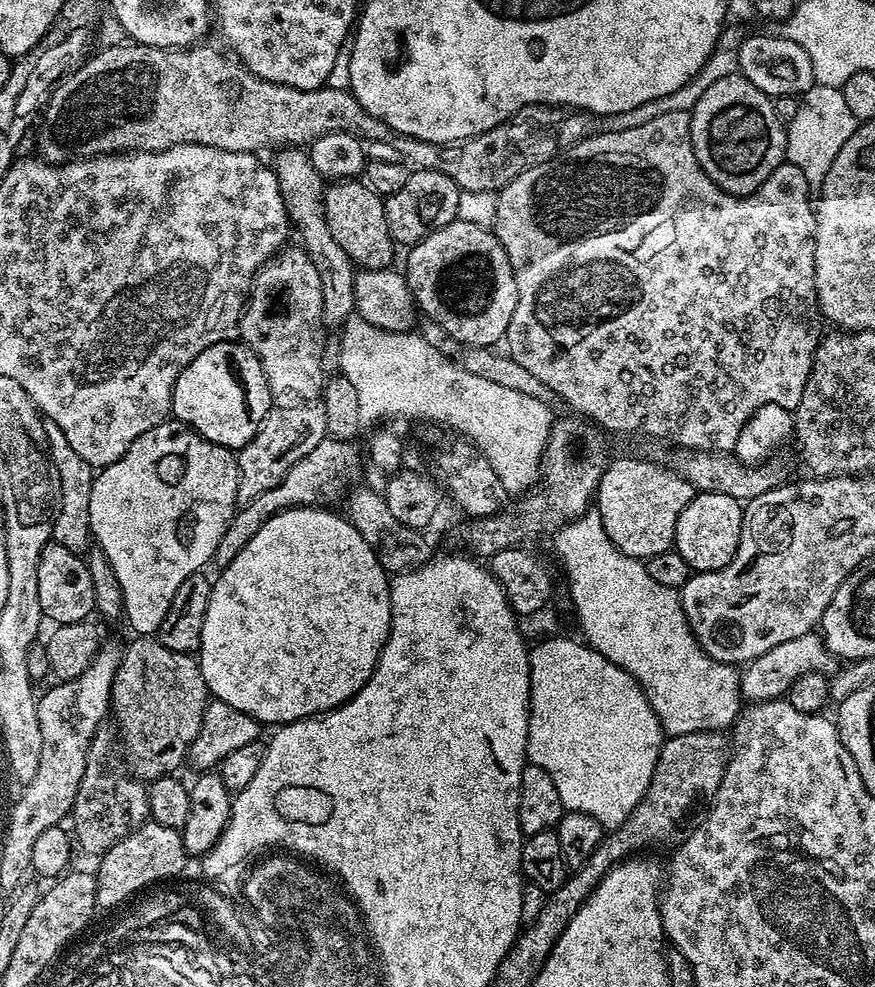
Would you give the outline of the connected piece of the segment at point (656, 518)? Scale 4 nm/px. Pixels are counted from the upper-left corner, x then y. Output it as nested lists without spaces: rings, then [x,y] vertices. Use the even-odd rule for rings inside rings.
[[[613,459],[605,468],[594,497],[595,511],[600,513],[606,534],[622,550],[636,560],[647,560],[662,550],[673,547],[676,527],[682,510],[691,502],[694,489],[691,479],[667,472],[644,460]]]

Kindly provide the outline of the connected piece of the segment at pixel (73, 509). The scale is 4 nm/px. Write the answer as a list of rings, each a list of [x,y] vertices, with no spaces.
[[[44,420],[44,439],[58,485],[59,508],[52,522],[51,543],[61,544],[66,546],[66,550],[80,554],[89,547],[92,534],[88,525],[88,507],[90,506],[90,490],[96,481],[96,472],[92,464],[86,462],[82,454],[74,451],[74,446],[70,446],[70,442],[66,442],[66,434],[62,434],[62,430],[53,420]]]

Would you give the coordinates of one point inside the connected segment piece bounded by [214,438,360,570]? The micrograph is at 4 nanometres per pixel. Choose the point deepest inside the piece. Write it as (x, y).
(329, 471)

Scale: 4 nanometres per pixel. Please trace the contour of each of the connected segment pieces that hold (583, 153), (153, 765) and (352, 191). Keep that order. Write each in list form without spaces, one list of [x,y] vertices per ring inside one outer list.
[[[675,112],[674,114],[658,114],[658,118],[650,118],[650,122],[644,123],[643,126],[634,126],[634,130],[622,130],[621,132],[610,132],[600,130],[595,134],[589,134],[584,139],[579,140],[577,144],[570,148],[563,149],[561,155],[554,157],[553,160],[542,162],[533,168],[522,170],[518,178],[514,178],[506,187],[500,189],[495,197],[496,219],[494,231],[496,237],[500,240],[500,245],[506,250],[506,258],[512,267],[514,282],[518,290],[518,302],[514,306],[514,318],[510,318],[508,335],[506,337],[507,355],[514,362],[518,362],[523,369],[530,370],[539,381],[544,382],[561,400],[570,404],[577,413],[591,421],[597,422],[603,429],[616,430],[618,432],[637,432],[640,436],[653,436],[656,440],[669,440],[672,444],[677,444],[680,448],[688,448],[692,452],[719,452],[728,454],[735,449],[738,442],[738,434],[742,434],[742,426],[758,410],[767,404],[777,404],[783,408],[794,410],[798,402],[802,402],[802,390],[806,390],[806,378],[810,378],[812,369],[812,359],[816,353],[816,347],[820,345],[822,331],[822,317],[820,314],[820,303],[816,293],[816,271],[814,270],[814,250],[816,249],[816,213],[814,211],[813,201],[808,201],[810,189],[802,170],[798,166],[785,162],[779,164],[762,182],[762,186],[749,196],[732,196],[728,192],[723,192],[709,176],[704,173],[698,158],[694,154],[692,145],[692,118],[689,113]]]
[[[140,634],[132,639],[136,640],[129,642],[128,649],[123,649],[120,665],[112,683],[110,712],[113,717],[116,715],[118,740],[122,745],[122,752],[124,748],[131,775],[141,782],[151,782],[163,776],[173,775],[177,771],[176,767],[188,760],[188,751],[194,738],[198,738],[198,730],[202,726],[210,693],[202,678],[200,661],[195,655],[171,652],[148,634]]]
[[[356,178],[329,183],[324,189],[324,214],[336,243],[342,246],[357,269],[378,272],[393,267],[392,248],[394,249],[394,241],[386,226],[384,200],[378,194],[374,194],[374,190],[370,190]]]

